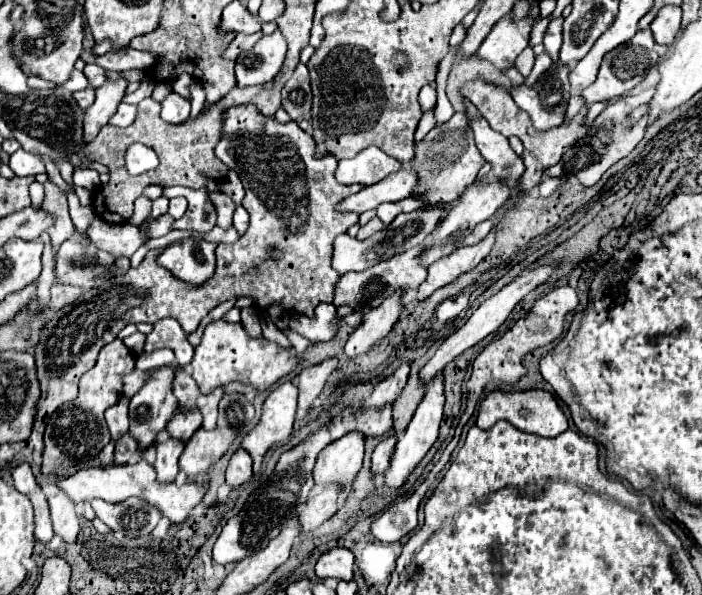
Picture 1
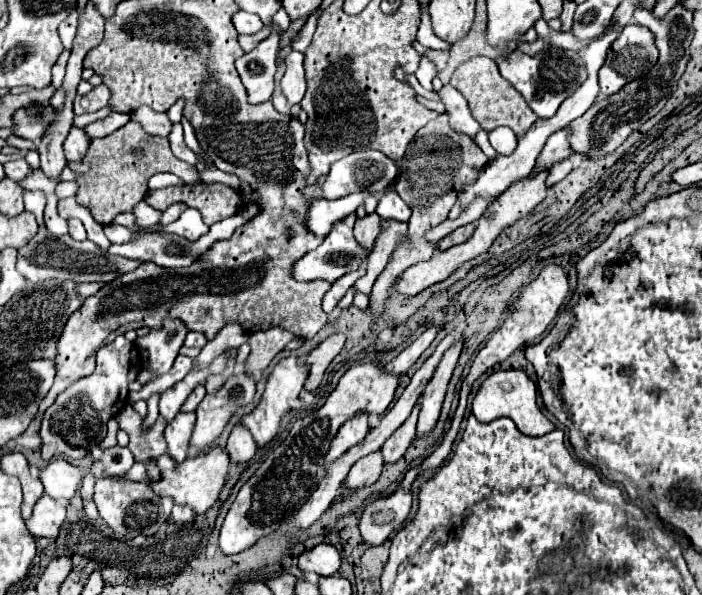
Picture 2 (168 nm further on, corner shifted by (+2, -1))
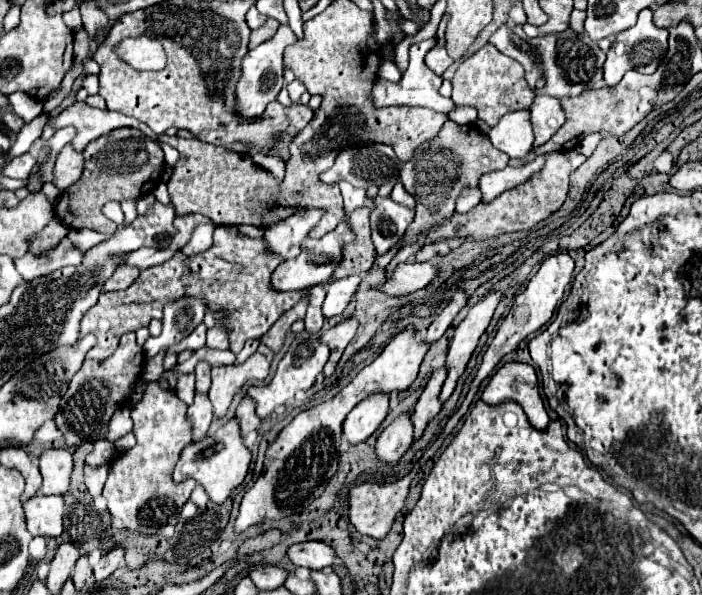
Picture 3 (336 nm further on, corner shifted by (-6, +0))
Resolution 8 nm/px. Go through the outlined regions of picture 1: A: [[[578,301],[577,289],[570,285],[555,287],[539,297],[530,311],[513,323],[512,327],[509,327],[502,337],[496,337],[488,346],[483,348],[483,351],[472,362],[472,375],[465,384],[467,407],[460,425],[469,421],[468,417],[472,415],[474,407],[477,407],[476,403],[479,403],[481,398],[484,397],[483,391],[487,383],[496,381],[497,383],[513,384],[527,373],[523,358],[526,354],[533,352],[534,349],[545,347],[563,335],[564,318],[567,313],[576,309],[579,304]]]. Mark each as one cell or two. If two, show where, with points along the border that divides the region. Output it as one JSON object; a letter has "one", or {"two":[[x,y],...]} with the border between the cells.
{"A":"one"}

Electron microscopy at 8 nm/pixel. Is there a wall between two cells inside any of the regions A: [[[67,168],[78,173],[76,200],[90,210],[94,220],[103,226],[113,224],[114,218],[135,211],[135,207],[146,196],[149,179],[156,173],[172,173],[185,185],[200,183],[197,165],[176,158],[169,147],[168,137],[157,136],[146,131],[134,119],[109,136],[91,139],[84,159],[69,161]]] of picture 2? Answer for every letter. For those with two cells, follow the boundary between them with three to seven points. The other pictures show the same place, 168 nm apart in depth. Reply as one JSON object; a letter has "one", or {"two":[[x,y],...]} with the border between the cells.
{"A":"one"}

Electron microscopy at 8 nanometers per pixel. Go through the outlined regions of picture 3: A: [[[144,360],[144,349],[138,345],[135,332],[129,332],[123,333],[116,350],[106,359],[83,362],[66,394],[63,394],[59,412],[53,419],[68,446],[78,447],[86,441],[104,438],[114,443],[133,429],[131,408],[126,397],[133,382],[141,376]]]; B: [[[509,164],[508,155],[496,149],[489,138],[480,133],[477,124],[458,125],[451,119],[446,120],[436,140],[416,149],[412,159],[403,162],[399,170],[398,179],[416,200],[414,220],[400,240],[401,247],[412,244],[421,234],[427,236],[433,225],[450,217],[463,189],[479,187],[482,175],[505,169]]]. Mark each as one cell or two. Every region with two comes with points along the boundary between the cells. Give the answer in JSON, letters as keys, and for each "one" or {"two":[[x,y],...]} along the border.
{"A":{"two":[[127,405],[119,408],[111,416],[105,430],[105,437]]},"B":"one"}

